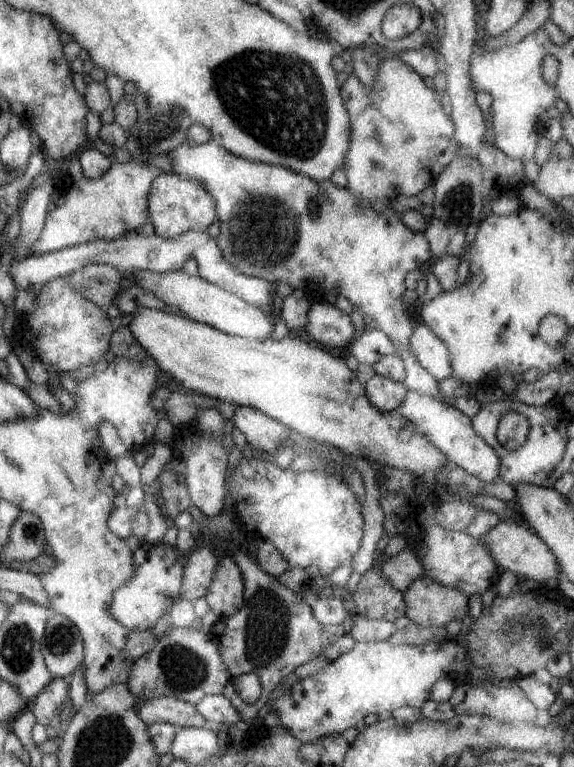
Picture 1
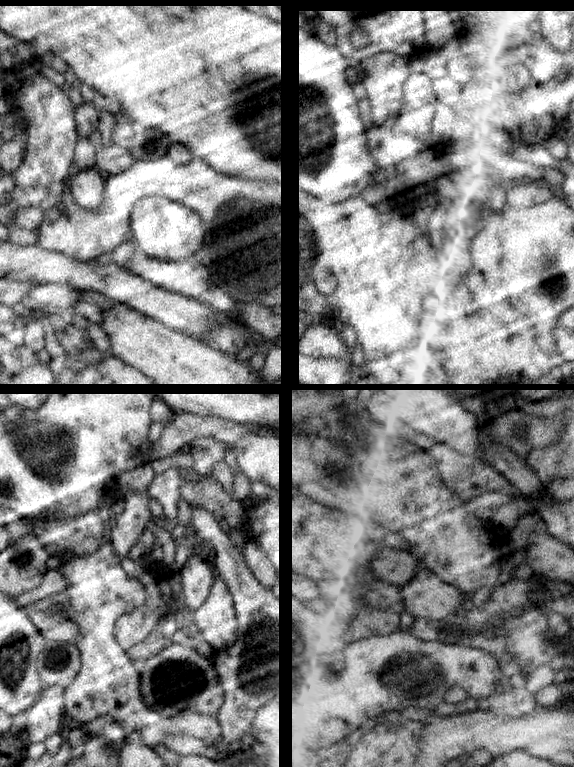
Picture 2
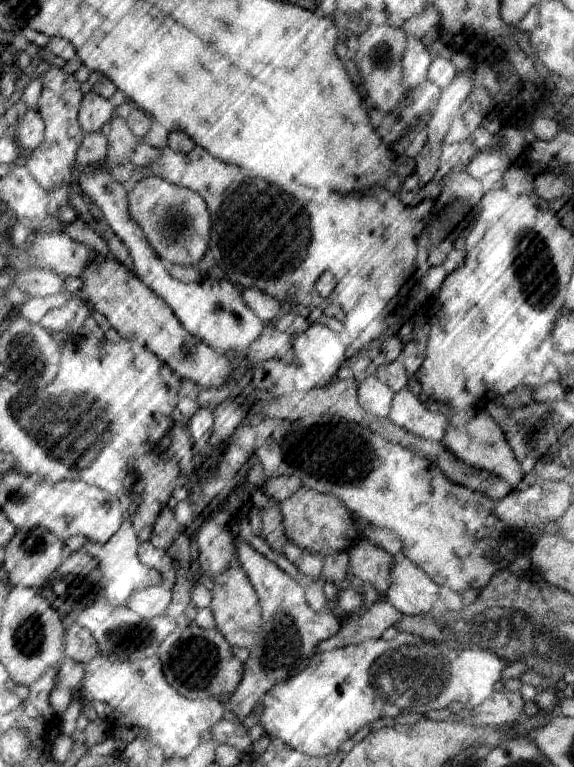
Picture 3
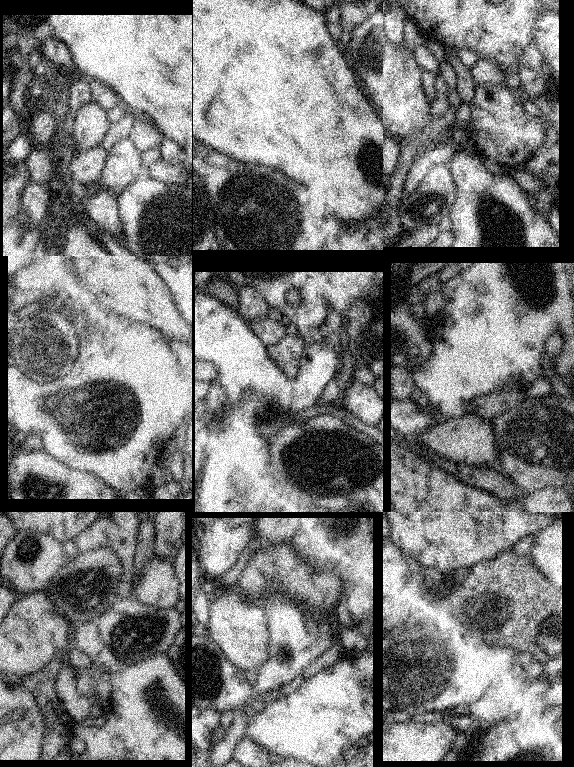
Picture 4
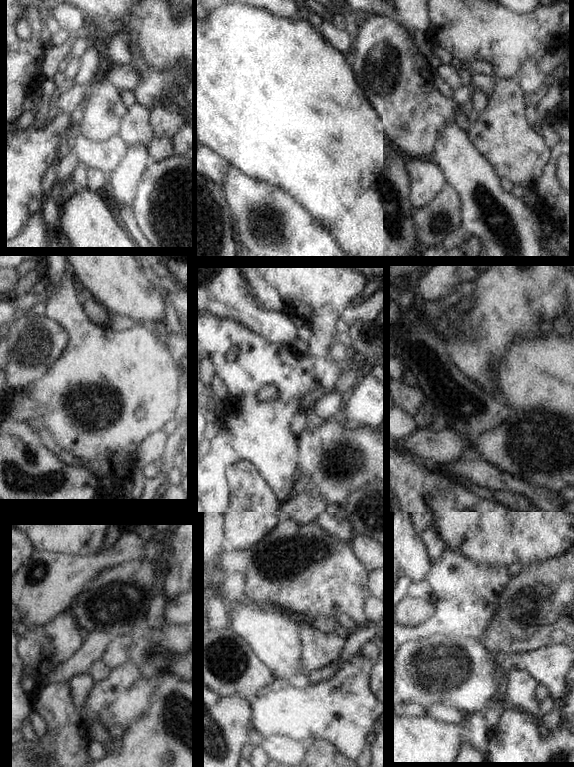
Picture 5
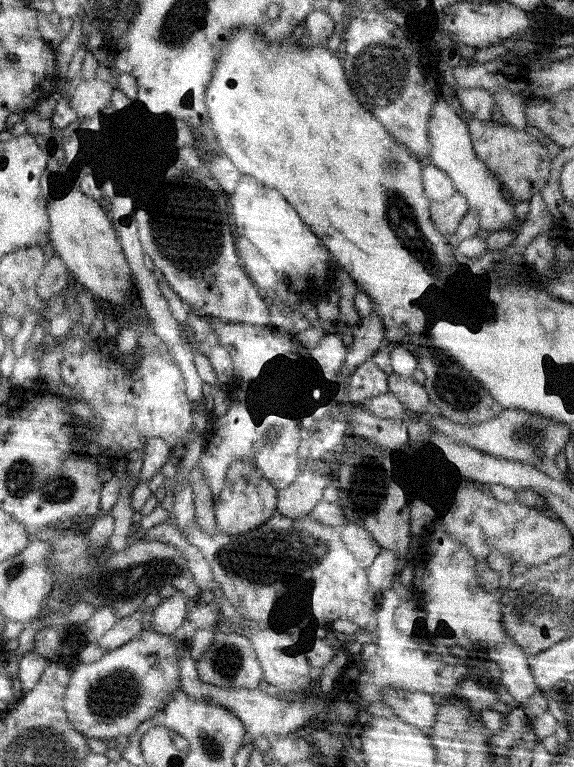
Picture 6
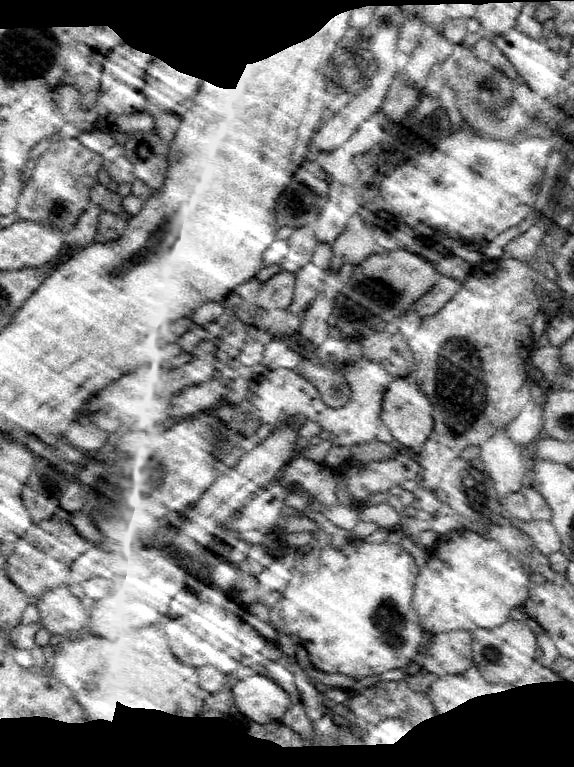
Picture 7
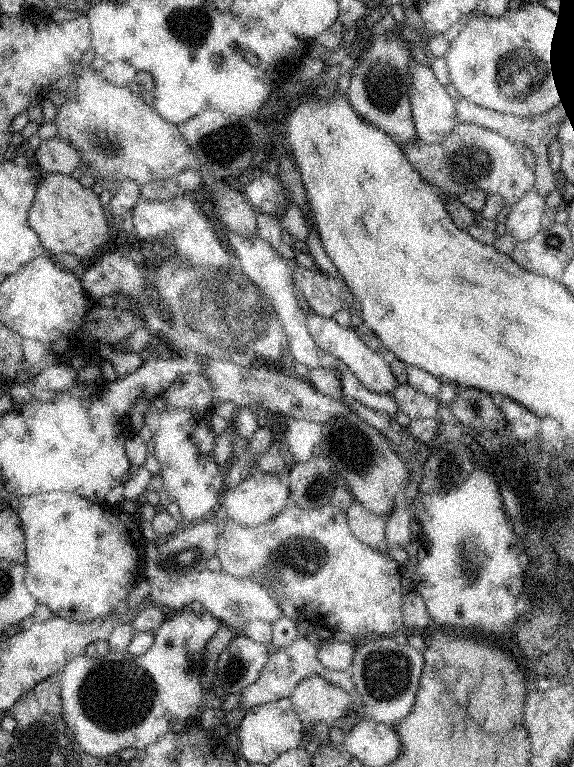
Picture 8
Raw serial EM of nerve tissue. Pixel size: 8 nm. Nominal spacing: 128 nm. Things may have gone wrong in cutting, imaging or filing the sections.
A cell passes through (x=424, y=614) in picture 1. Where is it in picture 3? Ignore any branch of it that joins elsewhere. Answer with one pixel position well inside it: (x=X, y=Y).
(x=411, y=592)

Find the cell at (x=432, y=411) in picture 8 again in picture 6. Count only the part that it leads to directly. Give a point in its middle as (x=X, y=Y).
(x=412, y=396)

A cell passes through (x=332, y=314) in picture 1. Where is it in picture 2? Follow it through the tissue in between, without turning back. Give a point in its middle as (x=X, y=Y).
(x=318, y=341)

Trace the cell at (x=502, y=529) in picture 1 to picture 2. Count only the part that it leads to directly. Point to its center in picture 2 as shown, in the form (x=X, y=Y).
(x=548, y=557)

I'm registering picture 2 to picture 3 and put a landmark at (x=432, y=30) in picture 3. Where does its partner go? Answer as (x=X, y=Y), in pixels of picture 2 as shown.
(x=441, y=49)

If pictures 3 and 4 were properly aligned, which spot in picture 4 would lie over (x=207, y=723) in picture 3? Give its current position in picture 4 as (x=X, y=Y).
(x=202, y=735)

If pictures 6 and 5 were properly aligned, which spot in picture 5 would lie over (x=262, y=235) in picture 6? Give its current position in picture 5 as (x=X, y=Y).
(x=267, y=235)

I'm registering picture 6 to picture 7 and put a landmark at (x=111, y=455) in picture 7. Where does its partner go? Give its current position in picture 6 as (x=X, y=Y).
(x=227, y=205)

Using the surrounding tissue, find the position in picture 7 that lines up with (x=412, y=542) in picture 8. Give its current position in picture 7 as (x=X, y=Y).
(x=443, y=248)

